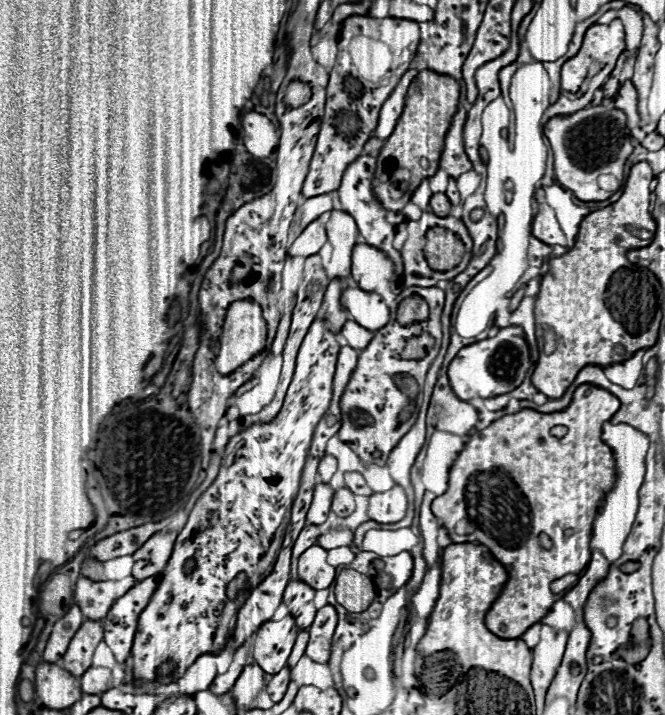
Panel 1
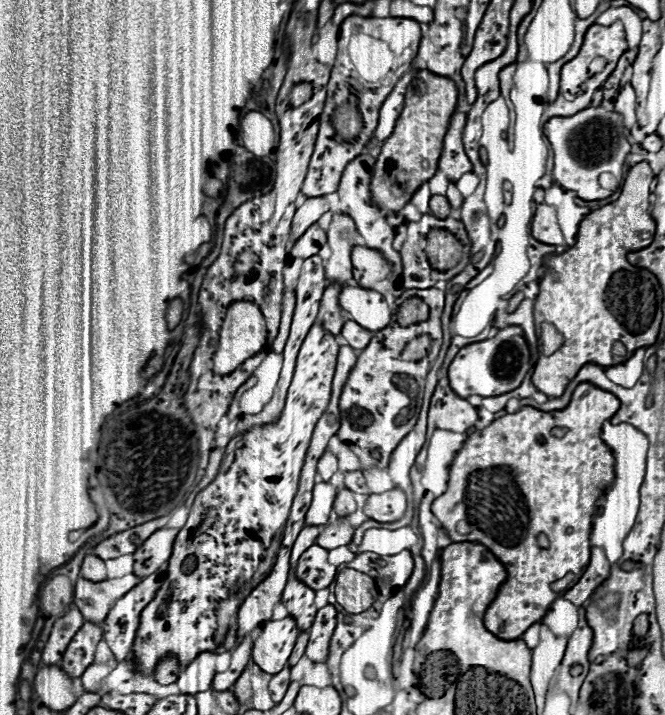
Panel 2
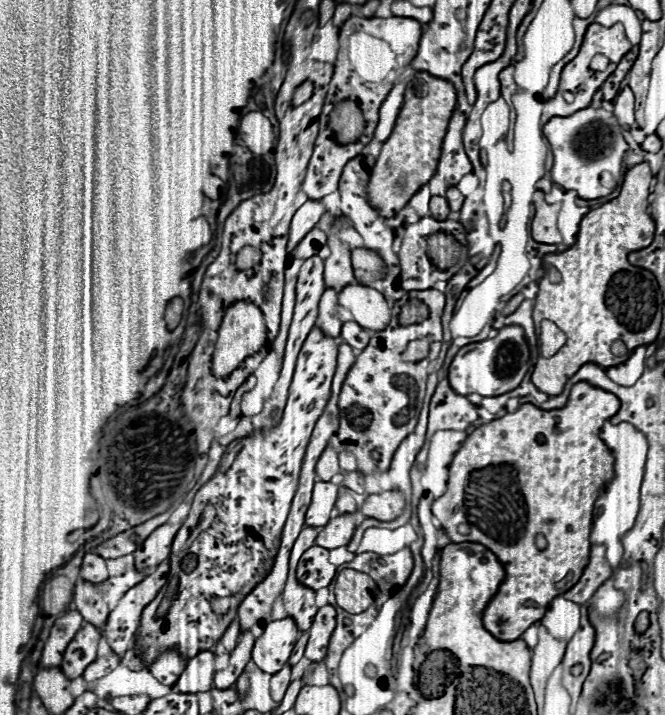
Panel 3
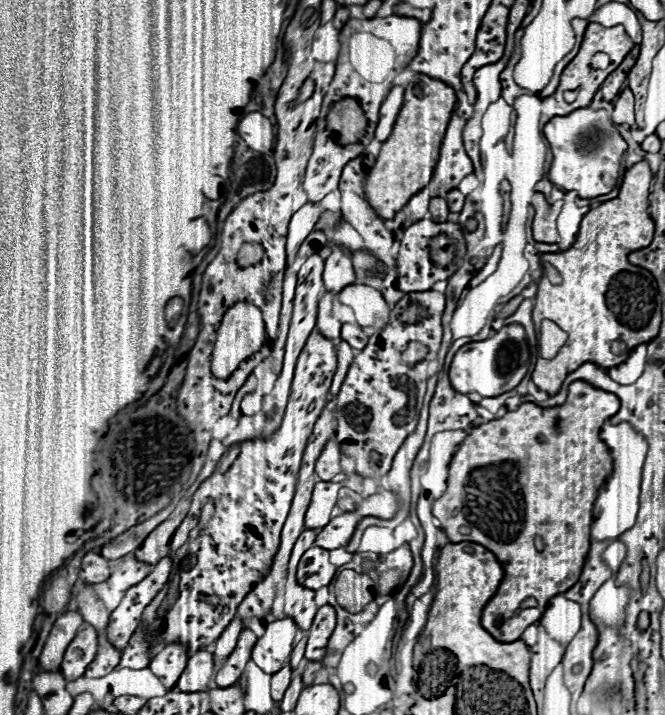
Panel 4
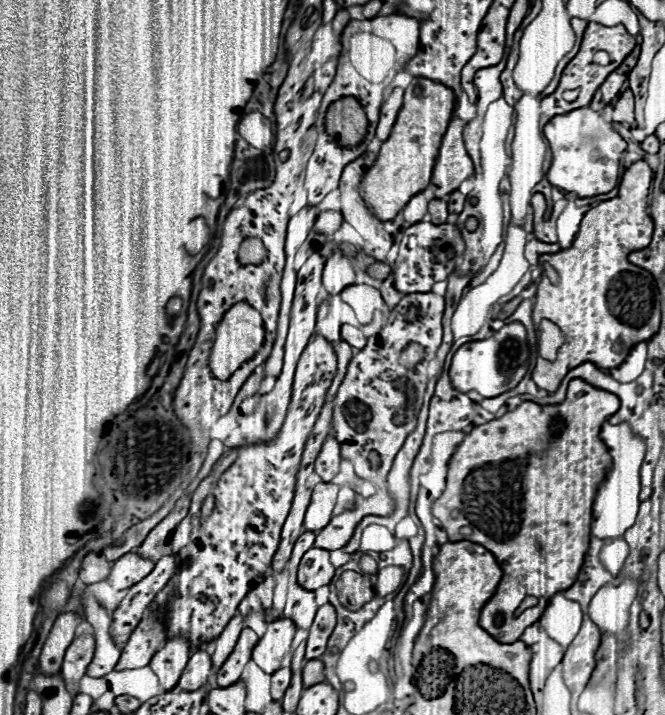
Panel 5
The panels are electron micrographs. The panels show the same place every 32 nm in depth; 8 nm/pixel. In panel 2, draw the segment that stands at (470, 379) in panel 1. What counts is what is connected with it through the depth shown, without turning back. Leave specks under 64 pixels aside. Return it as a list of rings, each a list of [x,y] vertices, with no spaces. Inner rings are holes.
[[[506,326],[506,328],[498,330],[498,334],[494,338],[464,346],[448,368],[448,380],[450,380],[452,390],[462,398],[468,398],[472,394],[478,394],[482,398],[500,396],[500,394],[512,392],[514,388],[520,386],[522,378],[530,370],[528,358],[530,358],[530,354],[528,354],[528,344],[526,344],[522,328]]]

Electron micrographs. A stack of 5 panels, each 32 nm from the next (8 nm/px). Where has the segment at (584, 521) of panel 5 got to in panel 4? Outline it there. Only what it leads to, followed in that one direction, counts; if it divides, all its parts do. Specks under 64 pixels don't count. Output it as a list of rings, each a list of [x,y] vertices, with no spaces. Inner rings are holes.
[[[576,380],[568,388],[564,404],[554,408],[540,408],[534,402],[524,402],[514,412],[506,412],[502,418],[476,426],[460,444],[450,462],[448,488],[432,506],[434,516],[444,524],[452,542],[470,540],[478,542],[494,556],[504,568],[504,578],[482,610],[482,626],[500,642],[514,642],[522,632],[540,620],[552,596],[566,592],[580,576],[588,548],[590,548],[590,524],[592,504],[600,486],[612,474],[612,456],[608,446],[600,440],[602,424],[614,416],[620,408],[620,400],[610,392],[594,388],[588,382]],[[508,462],[514,462],[520,472],[508,472]],[[460,508],[460,526],[470,526],[470,534],[460,534],[452,524],[452,512]],[[542,538],[544,548],[536,550],[534,542]],[[526,598],[536,598],[534,608],[520,608]]]

